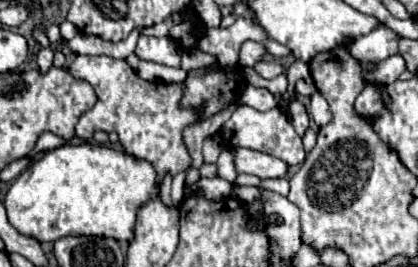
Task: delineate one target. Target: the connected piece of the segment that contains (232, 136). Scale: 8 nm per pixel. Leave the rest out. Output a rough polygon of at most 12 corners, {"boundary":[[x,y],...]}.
{"boundary":[[239,105],[222,129],[228,147],[248,147],[288,165],[304,147],[286,111]]}

